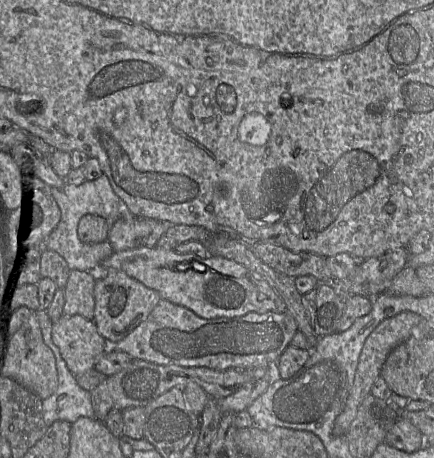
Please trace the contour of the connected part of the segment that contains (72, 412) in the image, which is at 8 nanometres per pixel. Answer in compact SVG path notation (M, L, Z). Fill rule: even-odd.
M39 309L35 313L43 341L54 353L58 373L57 390L42 403L45 424L50 427L57 420L74 423L80 417L96 418L91 393L79 386L76 376L68 369L59 348L52 341L53 322L47 310Z

